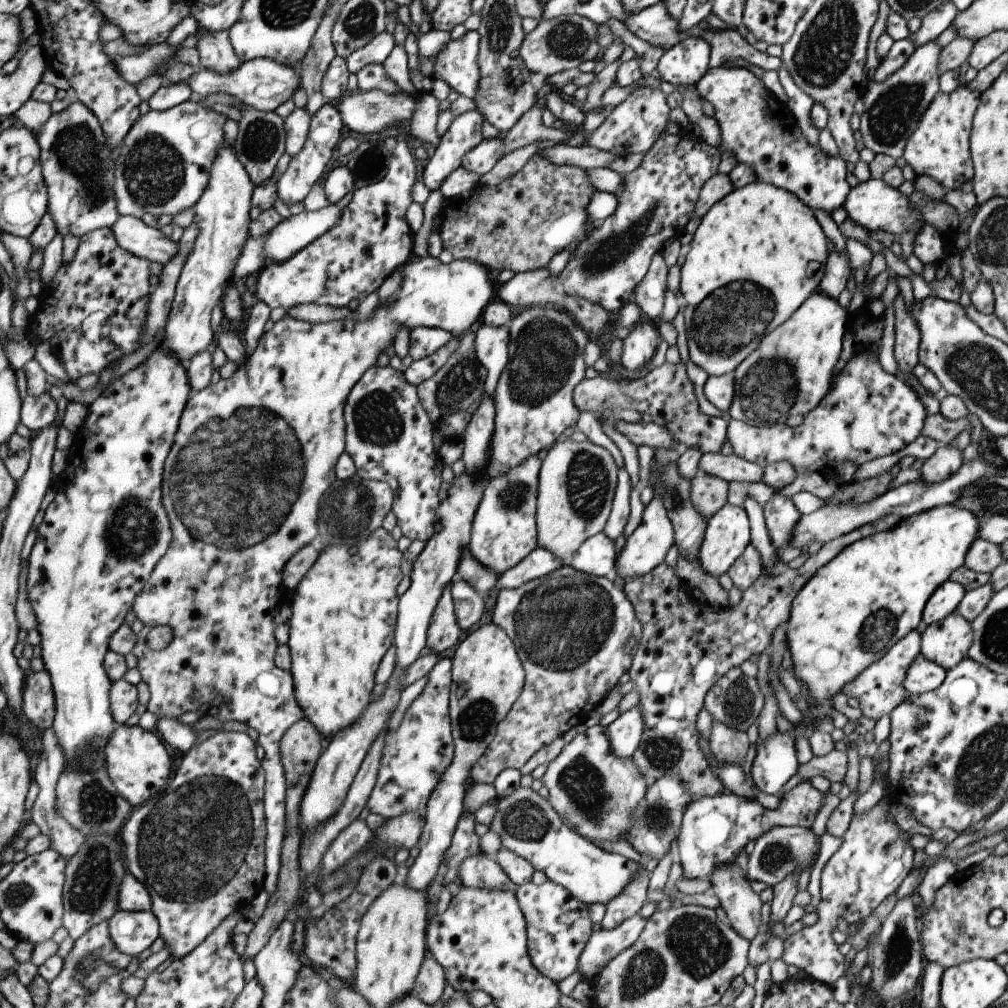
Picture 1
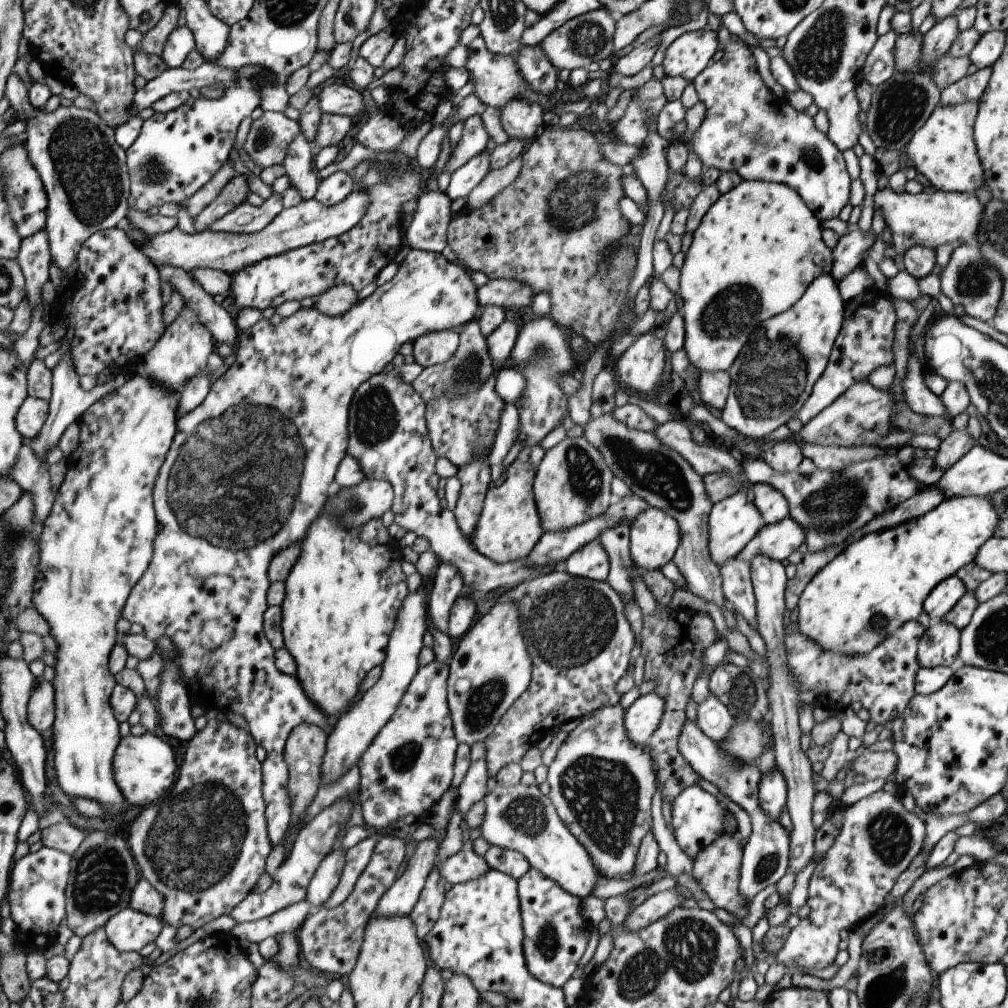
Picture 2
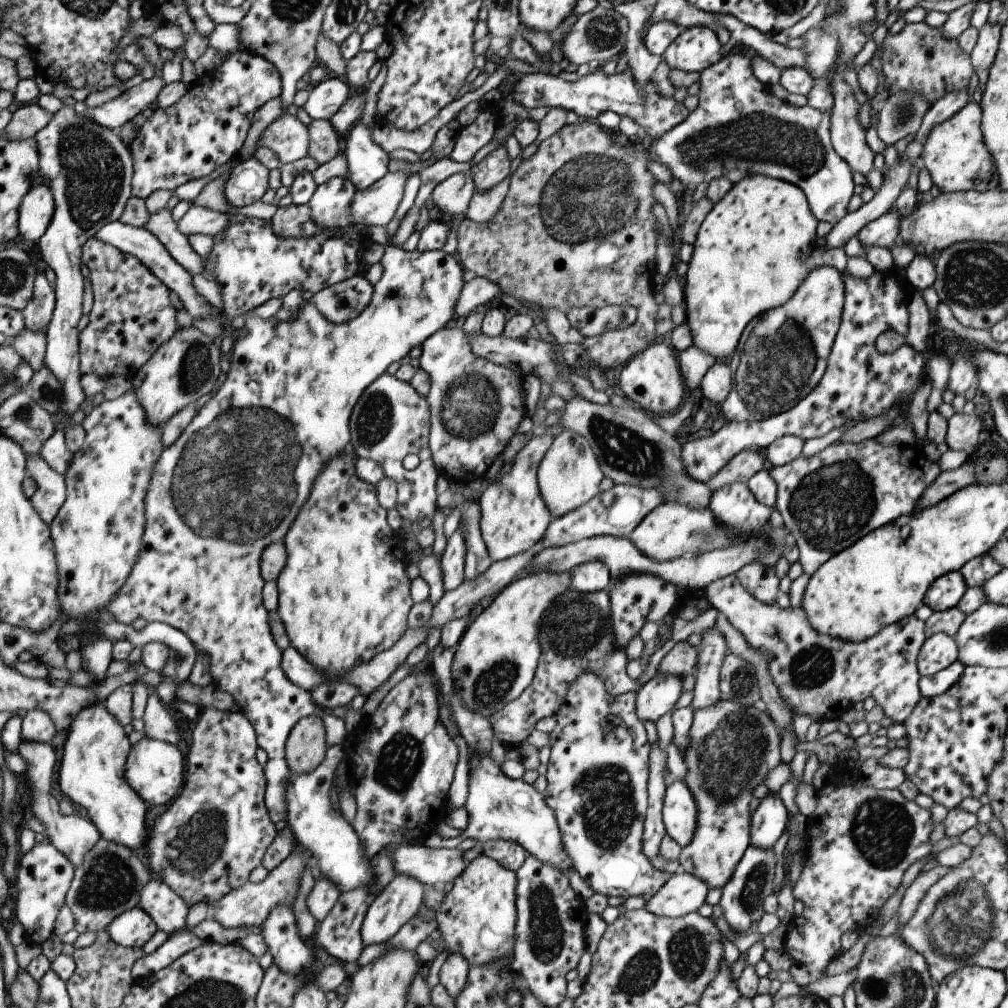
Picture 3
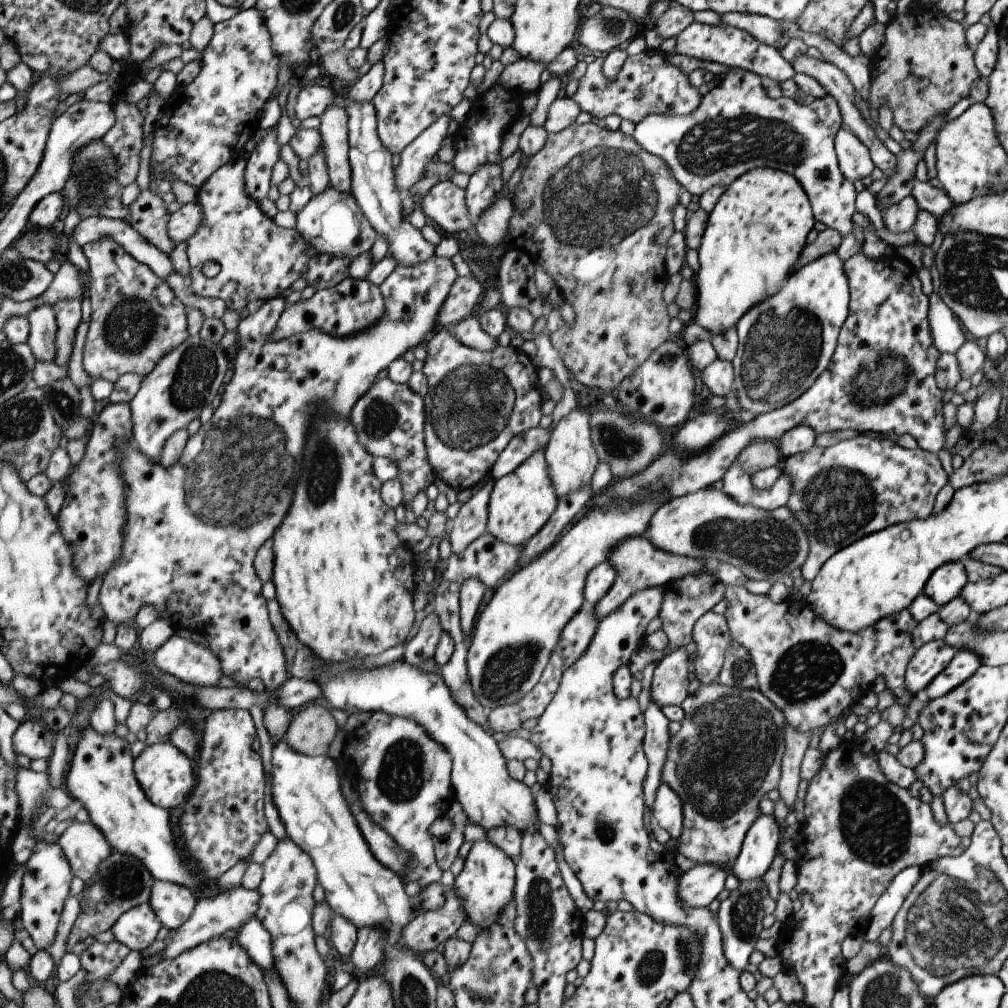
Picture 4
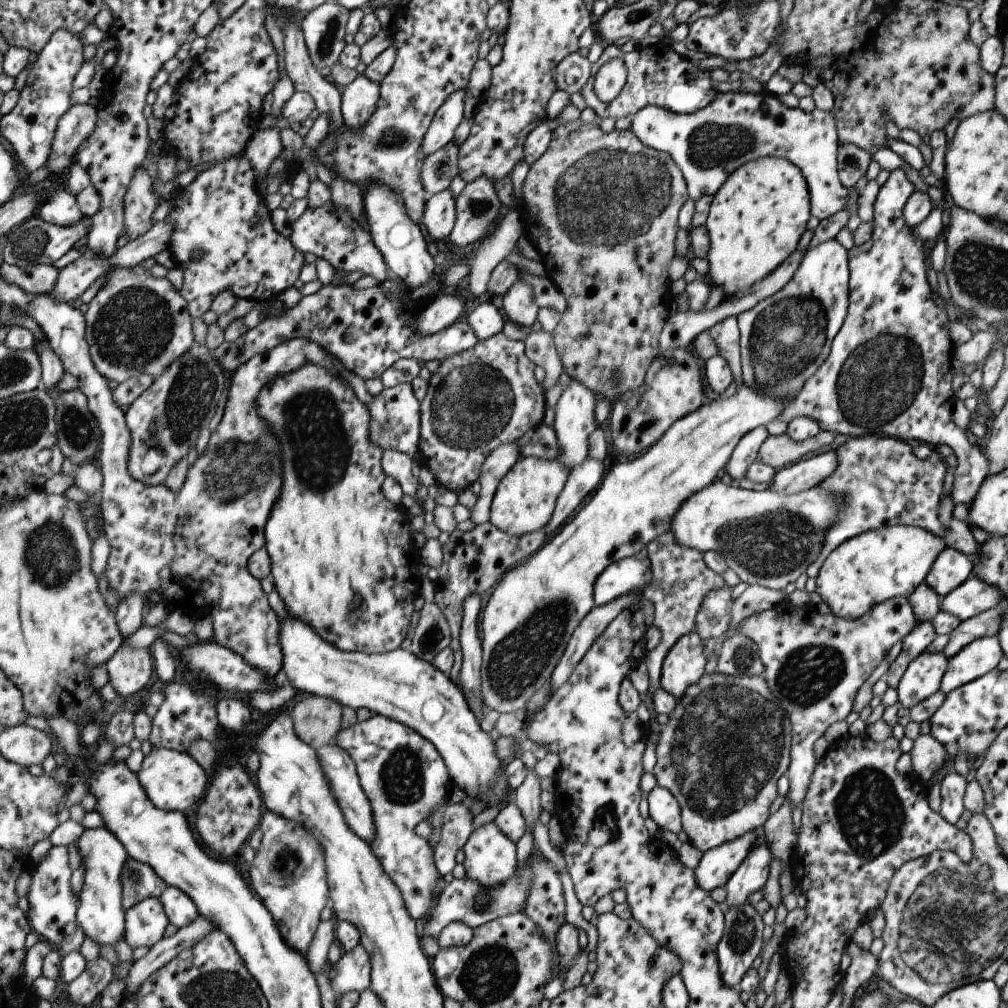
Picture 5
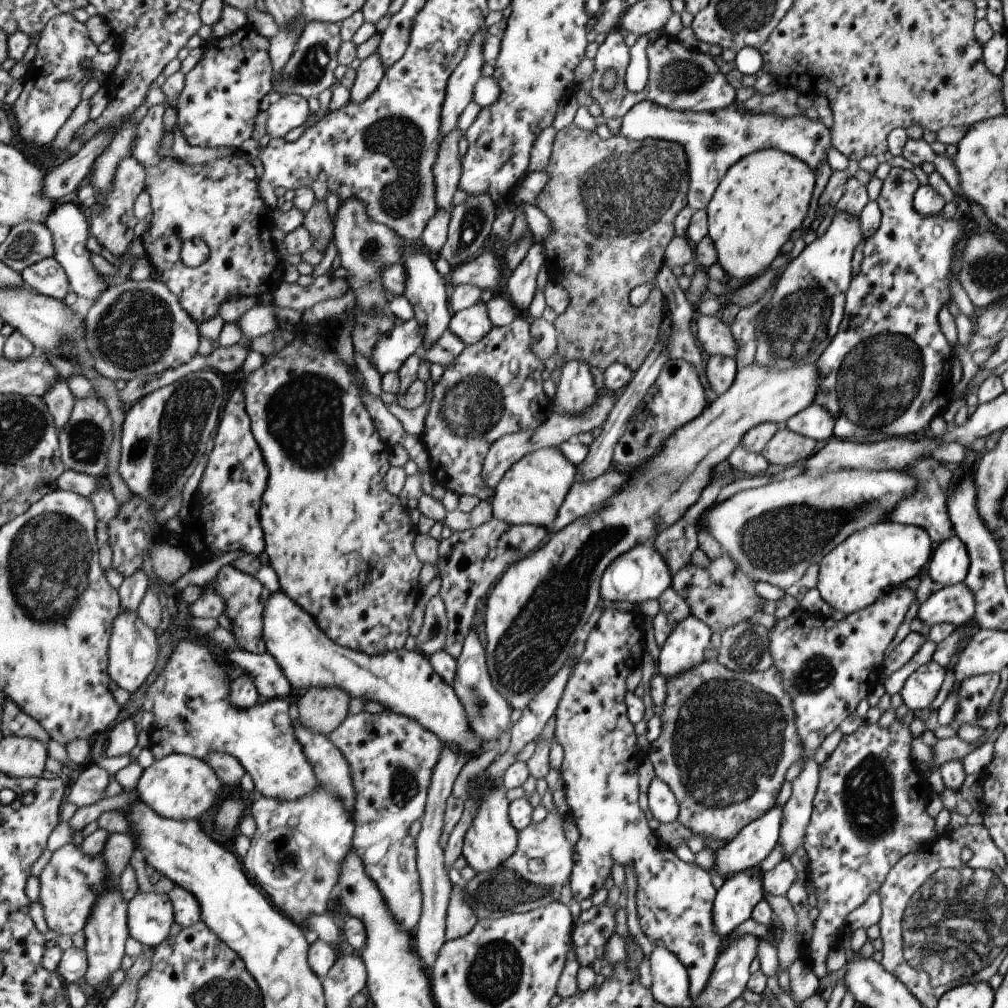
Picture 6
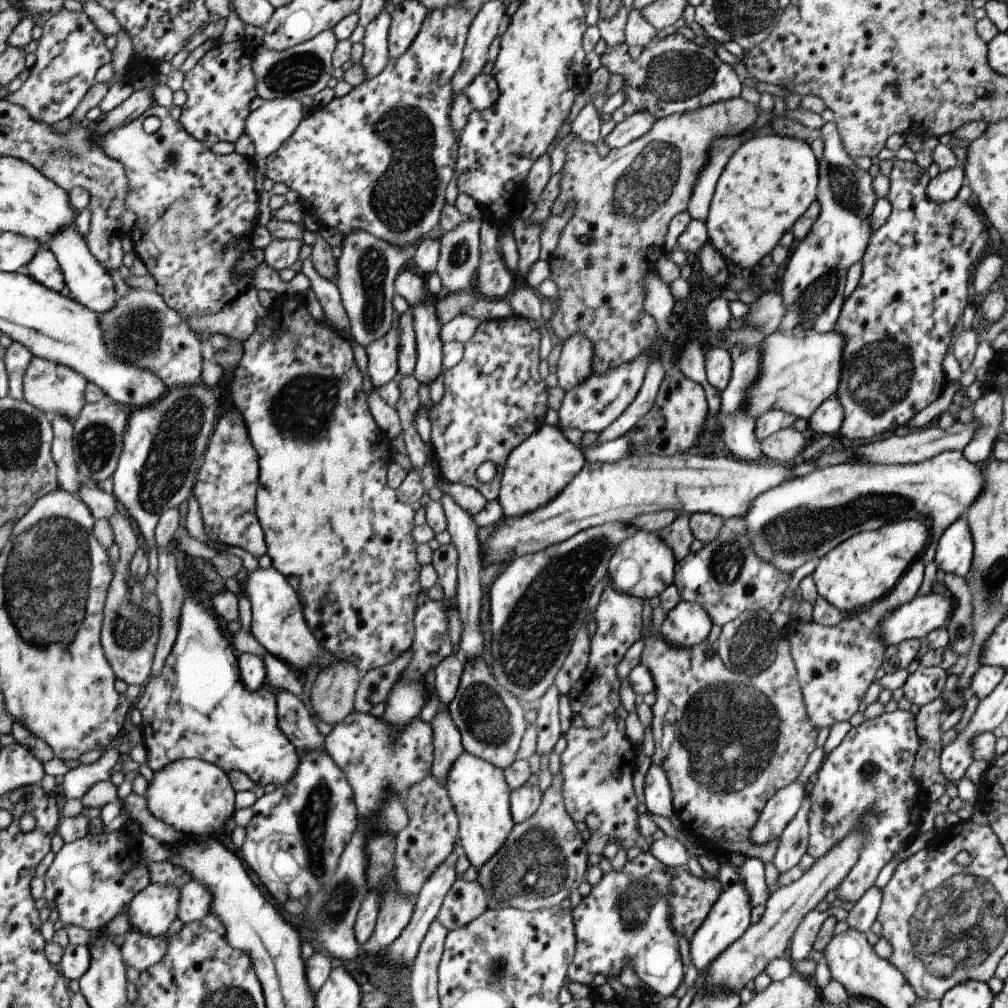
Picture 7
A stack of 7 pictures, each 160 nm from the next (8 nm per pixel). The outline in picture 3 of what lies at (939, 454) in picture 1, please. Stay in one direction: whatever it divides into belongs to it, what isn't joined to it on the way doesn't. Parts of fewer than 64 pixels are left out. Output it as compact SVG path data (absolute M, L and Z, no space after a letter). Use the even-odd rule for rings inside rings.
M953 414L946 421L945 444L951 450L963 451L969 456L977 444L977 437L982 428L982 419L979 415Z

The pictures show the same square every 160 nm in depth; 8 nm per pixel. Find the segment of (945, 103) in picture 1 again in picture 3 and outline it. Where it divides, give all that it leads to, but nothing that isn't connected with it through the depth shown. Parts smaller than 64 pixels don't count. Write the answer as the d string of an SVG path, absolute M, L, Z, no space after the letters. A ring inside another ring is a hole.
M968 102L949 120L929 130L923 150L919 154L918 165L929 172L939 193L989 191L999 188L997 168L992 164L993 160L983 144L980 126L981 108L975 102Z

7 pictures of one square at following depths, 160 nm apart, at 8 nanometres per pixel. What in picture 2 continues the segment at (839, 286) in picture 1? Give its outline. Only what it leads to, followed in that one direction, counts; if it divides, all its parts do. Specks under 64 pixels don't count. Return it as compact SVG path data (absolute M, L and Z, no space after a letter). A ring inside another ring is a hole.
M856 227L850 228L844 236L839 236L837 245L831 250L830 276L833 276L833 280L841 280L860 265L863 253L871 249L877 237L871 228L860 232Z

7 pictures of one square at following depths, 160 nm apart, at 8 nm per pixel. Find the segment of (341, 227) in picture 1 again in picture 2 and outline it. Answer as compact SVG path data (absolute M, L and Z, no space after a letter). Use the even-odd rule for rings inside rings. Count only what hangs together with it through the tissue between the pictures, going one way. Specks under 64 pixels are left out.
M408 162L402 164L396 175L367 189L369 204L365 214L350 230L322 242L263 258L255 264L249 264L245 270L231 274L230 299L238 309L263 311L281 306L287 300L305 300L307 296L318 302L321 294L337 284L349 284L358 293L376 280L380 270L393 261L397 250L401 248L403 237L399 224L401 204L413 200L419 194L419 174L409 170Z

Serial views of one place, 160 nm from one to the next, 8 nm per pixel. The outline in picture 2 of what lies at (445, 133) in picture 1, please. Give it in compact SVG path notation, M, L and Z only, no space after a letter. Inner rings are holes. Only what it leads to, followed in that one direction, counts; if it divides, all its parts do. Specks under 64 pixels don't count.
M480 115L471 116L463 122L463 132L461 138L453 152L451 152L449 159L445 162L444 170L451 172L461 167L471 156L478 154L487 144L487 130L483 126L483 120Z

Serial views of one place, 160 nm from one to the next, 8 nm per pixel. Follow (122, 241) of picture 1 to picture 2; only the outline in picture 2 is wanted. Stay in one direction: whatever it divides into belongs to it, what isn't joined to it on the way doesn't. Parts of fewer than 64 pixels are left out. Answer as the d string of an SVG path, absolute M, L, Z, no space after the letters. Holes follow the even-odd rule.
M367 189L351 192L344 200L334 206L323 206L316 199L301 201L297 206L285 208L267 228L259 233L221 233L197 232L187 234L181 228L175 228L165 234L147 236L135 224L128 222L128 237L131 241L139 240L139 248L157 266L179 266L187 270L189 276L194 276L193 270L197 268L215 268L224 272L235 274L245 270L249 264L255 264L263 258L278 256L308 246L317 242L340 236L350 230L365 214L369 204Z

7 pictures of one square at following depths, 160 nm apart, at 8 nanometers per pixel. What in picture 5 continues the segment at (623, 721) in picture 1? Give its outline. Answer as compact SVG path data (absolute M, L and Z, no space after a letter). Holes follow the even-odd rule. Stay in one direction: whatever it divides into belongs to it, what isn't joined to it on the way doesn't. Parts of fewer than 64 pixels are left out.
M691 630L688 635L681 637L678 642L669 649L669 652L663 659L660 668L659 687L673 698L676 698L676 700L681 698L681 695L688 686L695 684L699 678L703 676L706 661L701 653L702 640L703 639L696 634L695 630Z

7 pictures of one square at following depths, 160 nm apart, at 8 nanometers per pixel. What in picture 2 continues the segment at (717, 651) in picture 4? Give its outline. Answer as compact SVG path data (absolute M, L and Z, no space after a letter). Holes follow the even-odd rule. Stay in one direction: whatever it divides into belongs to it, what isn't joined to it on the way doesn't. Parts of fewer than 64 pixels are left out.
M709 694L703 698L701 704L697 704L697 720L695 725L715 743L723 740L727 732L733 728L734 720L721 705L719 698Z

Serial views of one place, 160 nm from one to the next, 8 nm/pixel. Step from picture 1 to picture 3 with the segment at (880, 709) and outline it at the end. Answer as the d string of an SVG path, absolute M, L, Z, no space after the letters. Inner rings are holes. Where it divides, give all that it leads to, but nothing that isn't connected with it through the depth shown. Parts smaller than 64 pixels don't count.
M734 574L725 576L711 582L706 587L710 607L718 612L723 612L727 622L745 638L749 648L755 652L761 652L767 658L767 672L771 676L778 696L791 708L791 712L807 715L811 722L822 723L840 719L844 712L852 708L856 702L862 702L865 698L872 698L875 705L883 710L883 715L893 723L903 723L919 702L918 680L920 678L916 670L916 657L924 642L924 624L915 616L905 616L894 624L881 628L877 634L873 634L867 640L851 642L841 638L831 638L827 634L817 634L809 622L807 616L800 607L780 609L773 604L763 604L753 598L743 586L737 582Z

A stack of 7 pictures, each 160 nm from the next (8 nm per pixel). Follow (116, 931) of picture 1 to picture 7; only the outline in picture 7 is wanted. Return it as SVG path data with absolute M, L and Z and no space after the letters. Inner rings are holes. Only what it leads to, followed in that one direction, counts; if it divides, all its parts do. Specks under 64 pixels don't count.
M151 882L128 906L131 927L144 935L163 938L178 918L181 893L181 887Z

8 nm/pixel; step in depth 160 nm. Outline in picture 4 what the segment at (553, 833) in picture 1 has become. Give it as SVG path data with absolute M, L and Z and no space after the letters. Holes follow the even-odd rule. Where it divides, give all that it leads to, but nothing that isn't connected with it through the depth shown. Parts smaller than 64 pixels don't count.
M403 660L392 665L371 669L368 671L347 671L345 676L333 678L332 673L323 674L321 686L325 693L325 703L337 710L345 711L345 714L357 714L358 712L384 712L414 720L423 727L423 730L440 745L443 745L451 755L452 769L450 770L451 786L455 800L460 804L463 814L468 822L481 826L483 830L497 829L500 826L512 827L521 833L531 829L536 822L534 798L529 787L522 782L513 780L506 771L506 760L503 758L498 744L493 741L491 735L484 732L478 724L471 722L465 716L463 709L451 700L449 689L443 679L436 673L426 674L416 670L412 664Z

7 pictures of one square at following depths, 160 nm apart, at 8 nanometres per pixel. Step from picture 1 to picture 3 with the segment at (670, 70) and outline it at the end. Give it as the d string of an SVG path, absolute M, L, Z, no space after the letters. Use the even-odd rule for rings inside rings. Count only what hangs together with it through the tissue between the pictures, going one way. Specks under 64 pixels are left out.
M691 26L680 32L660 58L667 63L669 69L701 73L729 54L720 54L722 45L711 28Z

